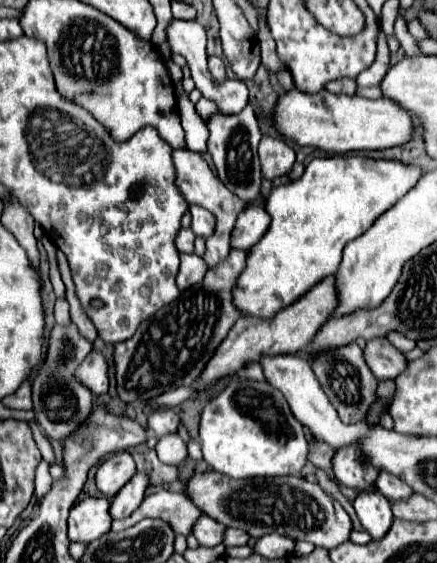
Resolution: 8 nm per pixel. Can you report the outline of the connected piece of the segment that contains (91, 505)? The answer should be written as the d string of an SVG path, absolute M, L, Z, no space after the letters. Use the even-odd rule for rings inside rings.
M84 498L70 508L68 538L72 542L92 542L110 532L110 502L106 498Z

